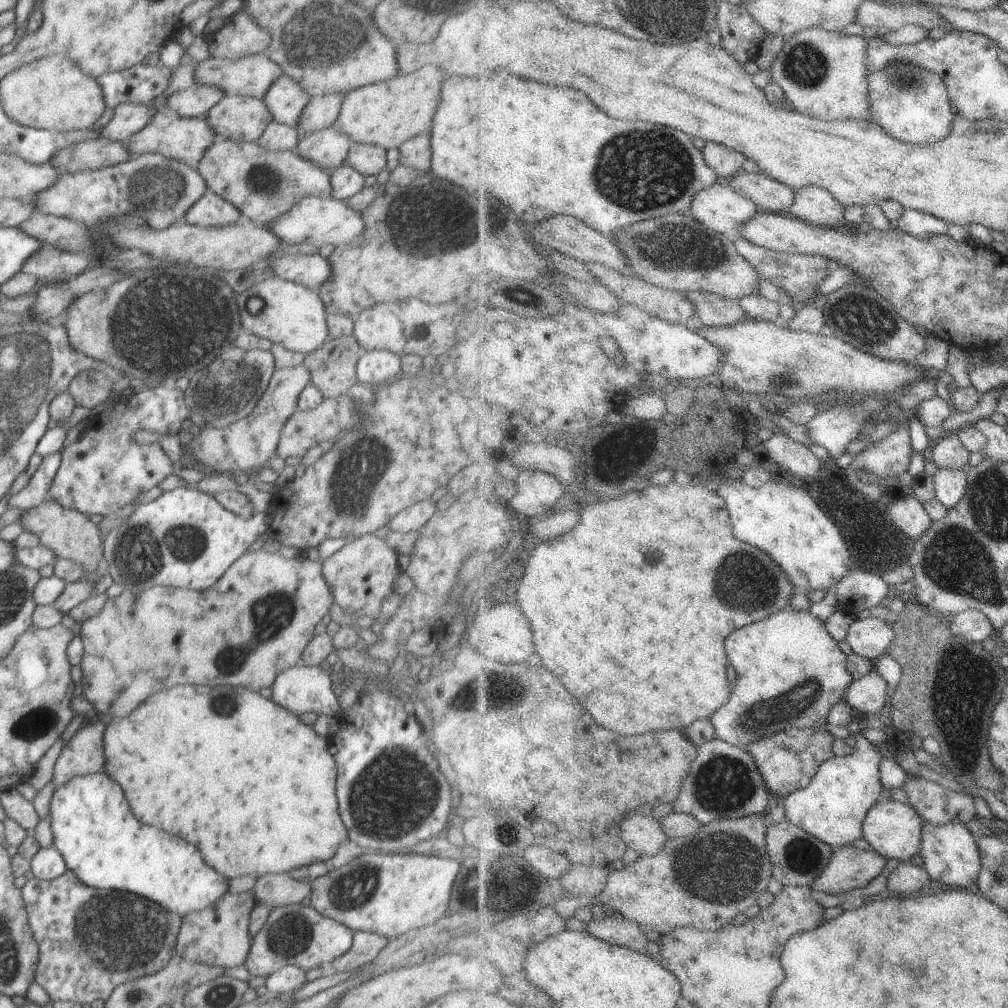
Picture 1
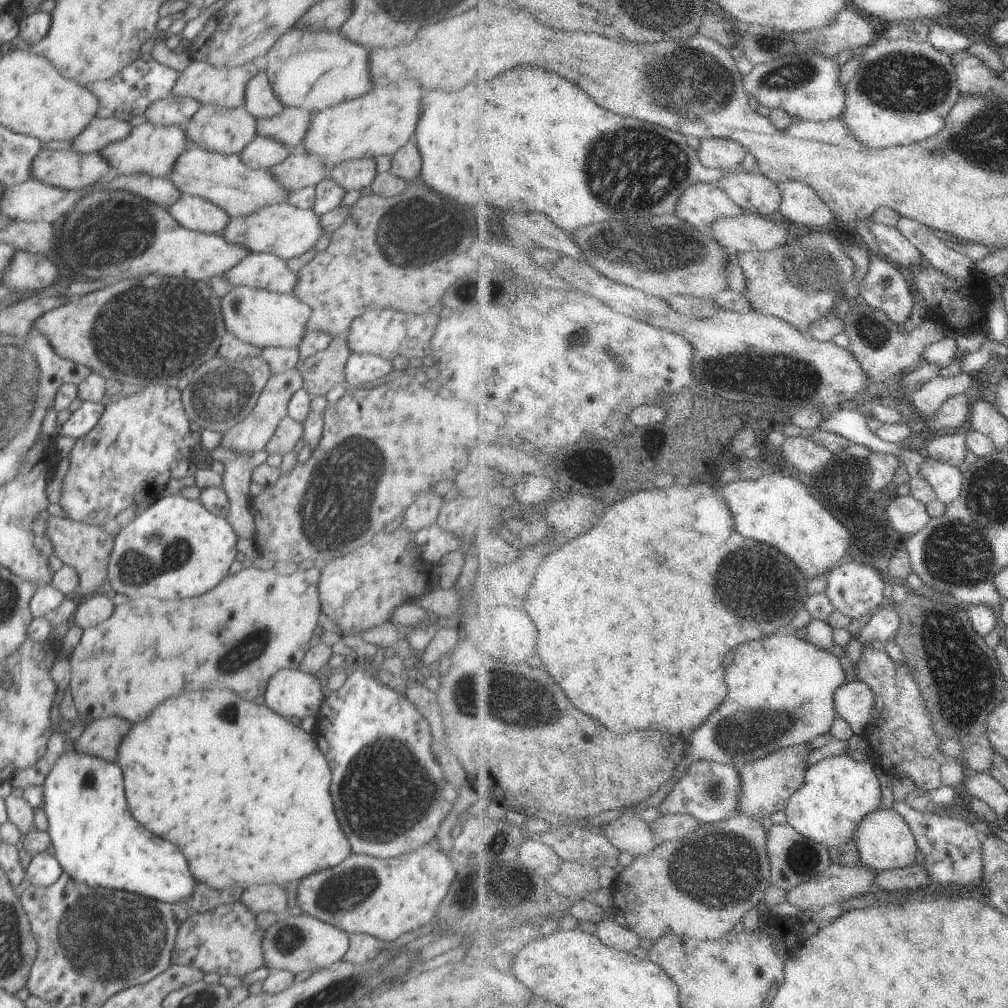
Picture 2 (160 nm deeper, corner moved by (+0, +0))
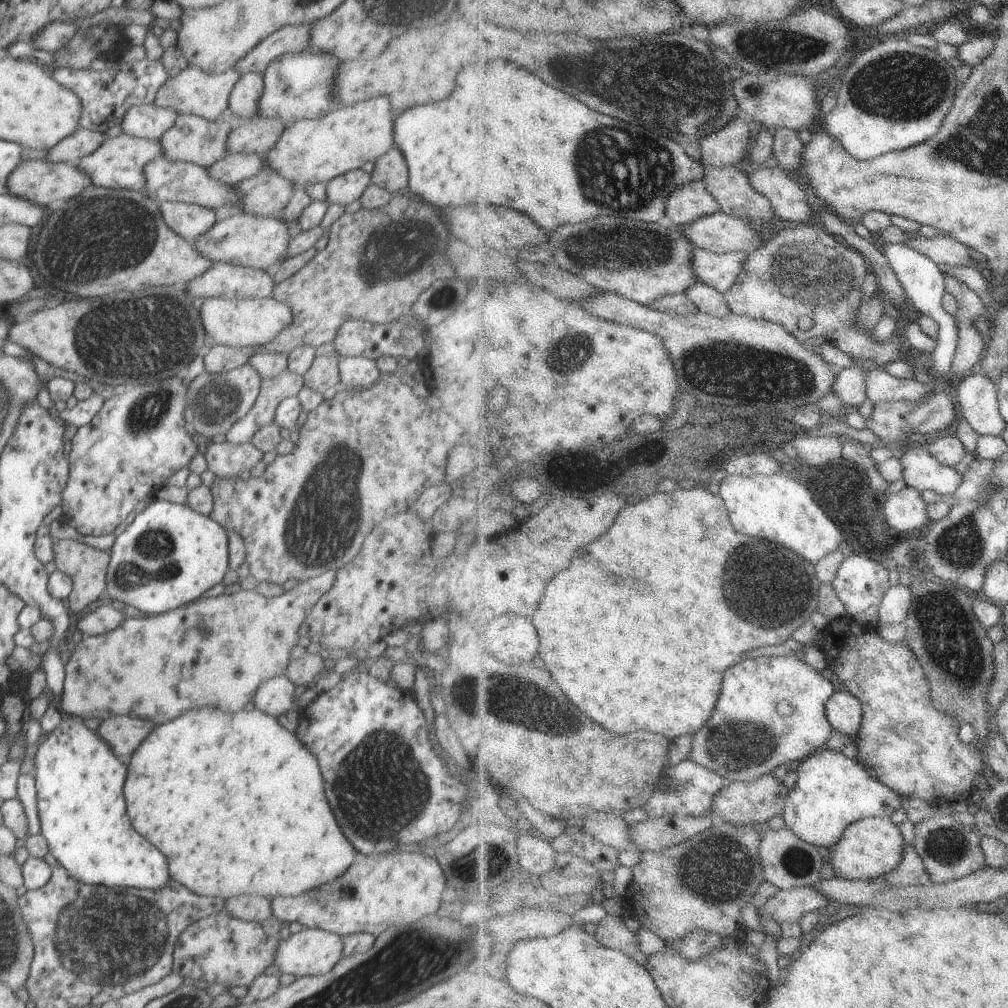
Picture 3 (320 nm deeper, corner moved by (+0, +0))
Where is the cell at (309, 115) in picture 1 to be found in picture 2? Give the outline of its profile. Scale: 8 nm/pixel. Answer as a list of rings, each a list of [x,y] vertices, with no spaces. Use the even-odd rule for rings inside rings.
[[[286,107],[270,118],[257,119],[256,137],[268,137],[292,149],[303,141],[312,117],[307,110]]]

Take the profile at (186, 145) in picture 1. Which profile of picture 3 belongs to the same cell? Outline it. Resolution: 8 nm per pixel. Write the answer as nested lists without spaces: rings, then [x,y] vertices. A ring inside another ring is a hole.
[[[122,133],[119,136],[104,139],[103,143],[92,154],[79,160],[76,168],[89,177],[91,186],[140,190],[141,193],[145,194],[144,165],[162,154],[163,150],[159,140],[141,139]]]

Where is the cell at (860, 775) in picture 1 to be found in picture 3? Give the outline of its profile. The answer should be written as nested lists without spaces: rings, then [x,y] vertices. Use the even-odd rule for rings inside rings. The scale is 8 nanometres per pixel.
[[[825,748],[825,751],[810,756],[798,767],[799,780],[788,797],[787,807],[783,814],[786,826],[810,844],[833,847],[838,844],[845,832],[862,819],[870,817],[892,816],[898,808],[904,806],[904,797],[878,780],[858,758],[850,758],[844,752]]]

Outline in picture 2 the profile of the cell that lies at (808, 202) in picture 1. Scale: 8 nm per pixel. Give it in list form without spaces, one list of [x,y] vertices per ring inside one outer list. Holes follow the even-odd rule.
[[[787,180],[779,183],[783,192],[783,203],[780,212],[784,218],[800,222],[818,230],[829,228],[838,222],[834,211],[825,203],[815,188],[804,181]]]

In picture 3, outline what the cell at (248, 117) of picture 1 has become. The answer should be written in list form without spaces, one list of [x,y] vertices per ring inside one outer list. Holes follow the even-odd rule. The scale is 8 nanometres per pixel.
[[[178,115],[174,124],[158,139],[163,150],[162,157],[169,161],[182,161],[210,168],[228,155],[226,141],[230,131],[226,117],[209,121],[196,115]]]

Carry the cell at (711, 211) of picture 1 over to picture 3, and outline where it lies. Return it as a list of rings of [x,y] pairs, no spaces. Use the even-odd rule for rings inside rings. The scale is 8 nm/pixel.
[[[704,180],[683,184],[667,202],[668,222],[679,228],[720,211],[720,201],[708,190]]]

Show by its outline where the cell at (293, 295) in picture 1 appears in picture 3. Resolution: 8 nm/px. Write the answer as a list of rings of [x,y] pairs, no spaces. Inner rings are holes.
[[[222,297],[206,299],[199,307],[201,326],[205,336],[212,345],[252,346],[266,344],[292,322],[291,308],[270,297],[254,297],[251,299],[223,299]]]

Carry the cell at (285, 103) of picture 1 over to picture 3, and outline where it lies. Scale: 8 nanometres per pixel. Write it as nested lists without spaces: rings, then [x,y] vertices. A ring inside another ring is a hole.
[[[255,72],[240,74],[230,91],[228,113],[254,118],[257,116],[257,104],[262,93],[262,74]]]

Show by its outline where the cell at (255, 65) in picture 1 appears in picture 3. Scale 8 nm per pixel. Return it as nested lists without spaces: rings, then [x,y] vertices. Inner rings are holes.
[[[188,65],[158,89],[152,104],[158,108],[174,109],[178,115],[196,115],[209,121],[220,120],[228,114],[230,91],[239,76],[240,72],[234,69],[207,73],[196,66]]]

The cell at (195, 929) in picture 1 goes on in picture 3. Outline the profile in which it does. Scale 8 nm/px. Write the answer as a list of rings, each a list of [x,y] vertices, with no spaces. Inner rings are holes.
[[[224,910],[188,925],[175,942],[172,972],[183,978],[206,980],[220,986],[248,986],[275,962],[277,936],[264,933],[261,923],[232,918]]]

